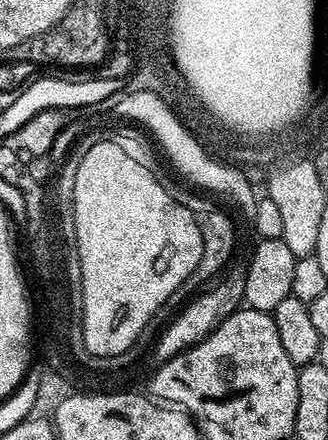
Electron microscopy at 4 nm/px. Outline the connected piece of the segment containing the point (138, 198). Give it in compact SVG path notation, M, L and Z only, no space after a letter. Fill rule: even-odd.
M109 144L96 146L92 153L88 154L84 164L80 167L79 178L74 179L73 190L73 216L76 225L76 247L80 257L81 266L81 296L82 296L82 333L86 352L96 357L114 357L126 353L139 338L139 334L151 323L153 316L159 309L167 304L167 298L171 296L179 285L198 268L198 260L202 260L202 232L197 215L191 214L158 179L152 175L153 171L139 163L138 159L131 159L123 150L117 150L117 146Z

